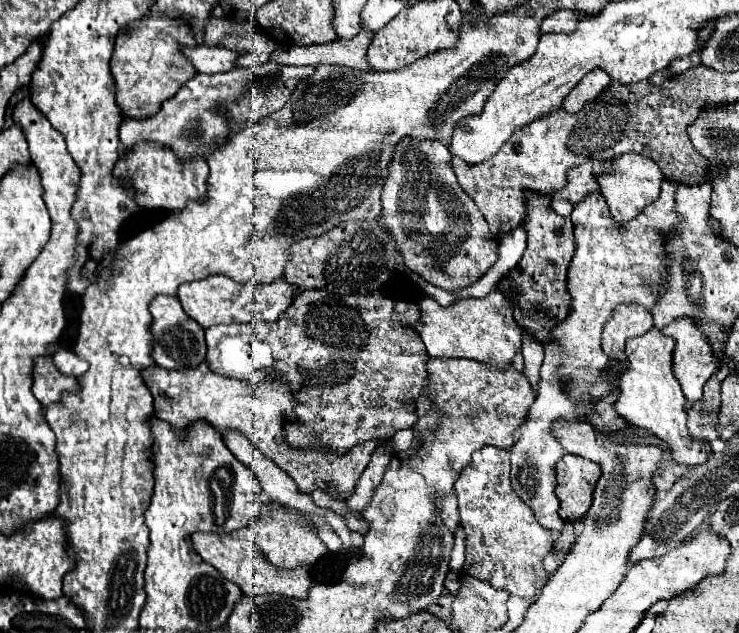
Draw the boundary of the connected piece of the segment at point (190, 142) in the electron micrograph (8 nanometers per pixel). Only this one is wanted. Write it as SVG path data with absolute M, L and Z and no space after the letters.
M266 62L254 68L232 68L222 74L198 74L188 80L176 96L162 102L158 114L146 120L126 118L120 128L120 144L122 154L126 154L134 144L142 140L162 142L174 146L174 152L182 158L190 158L194 154L208 154L214 148L202 148L202 140L214 140L218 132L226 132L226 120L234 116L234 120L242 120L246 124L254 124L264 116L280 110L292 96L296 84L308 78L314 72L314 66L284 66L276 62Z

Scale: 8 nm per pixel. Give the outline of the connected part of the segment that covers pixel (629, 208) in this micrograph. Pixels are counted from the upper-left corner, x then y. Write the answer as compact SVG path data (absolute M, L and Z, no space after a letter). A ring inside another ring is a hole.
M620 154L610 160L610 166L612 166L610 172L596 174L596 182L600 184L600 192L606 198L606 204L614 220L618 222L632 220L648 204L658 200L660 184L664 176L662 176L662 170L652 160L646 160L646 156L640 156L640 154Z

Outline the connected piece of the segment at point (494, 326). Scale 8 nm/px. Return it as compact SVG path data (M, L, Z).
M492 292L484 298L458 300L452 306L440 306L432 296L422 294L416 300L420 308L418 322L412 328L420 334L428 354L432 358L474 358L490 366L506 368L512 362L514 350L520 348L522 330L512 316L512 304L502 296L502 292Z

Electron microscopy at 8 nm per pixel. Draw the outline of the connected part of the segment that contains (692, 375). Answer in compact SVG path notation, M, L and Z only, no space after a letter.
M690 318L674 320L664 328L664 334L676 340L672 370L682 392L688 402L698 402L702 398L704 382L718 368L718 360L712 356L712 346Z

